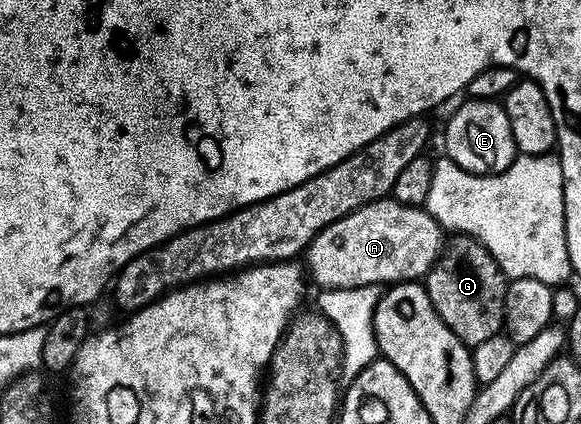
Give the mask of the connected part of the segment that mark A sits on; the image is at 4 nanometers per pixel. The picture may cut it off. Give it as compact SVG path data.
M386 198L371 202L351 214L339 218L339 222L331 222L331 226L324 228L309 243L303 260L307 265L307 272L312 283L314 280L315 283L321 284L322 289L358 288L368 284L389 286L402 282L417 282L428 276L429 271L441 257L446 243L447 236L441 224L435 222L435 218L431 218L431 214L425 211L424 207L412 208L401 204L398 200Z

